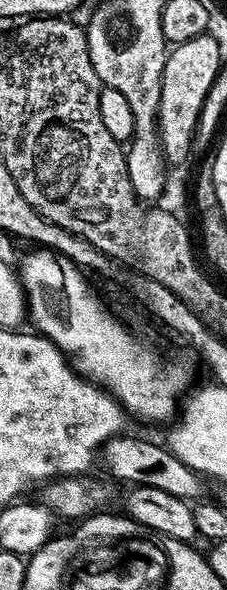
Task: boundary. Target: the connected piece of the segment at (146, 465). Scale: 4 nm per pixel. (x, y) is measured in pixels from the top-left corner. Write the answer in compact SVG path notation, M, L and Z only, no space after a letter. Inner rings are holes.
M124 433L103 444L101 463L102 459L108 473L115 479L124 479L127 485L161 489L161 493L169 493L188 501L198 500L202 496L199 494L203 491L204 480L199 472L188 469L162 442L150 443L147 439L138 439L135 435Z

